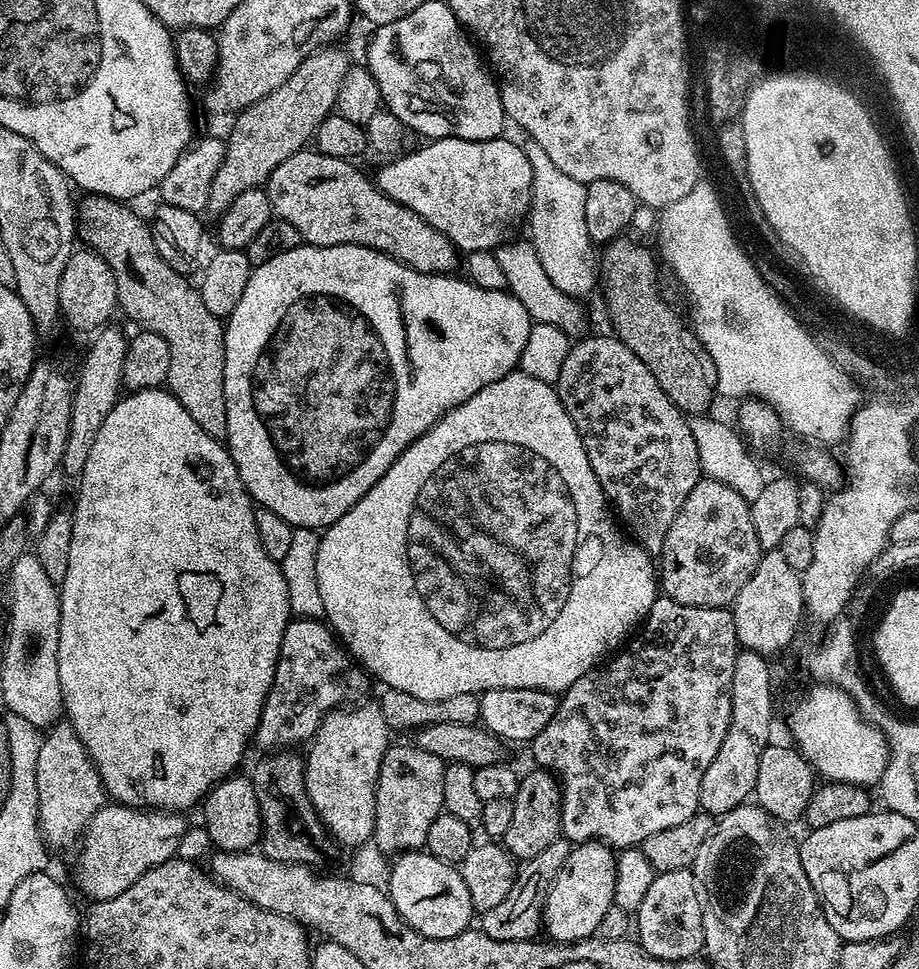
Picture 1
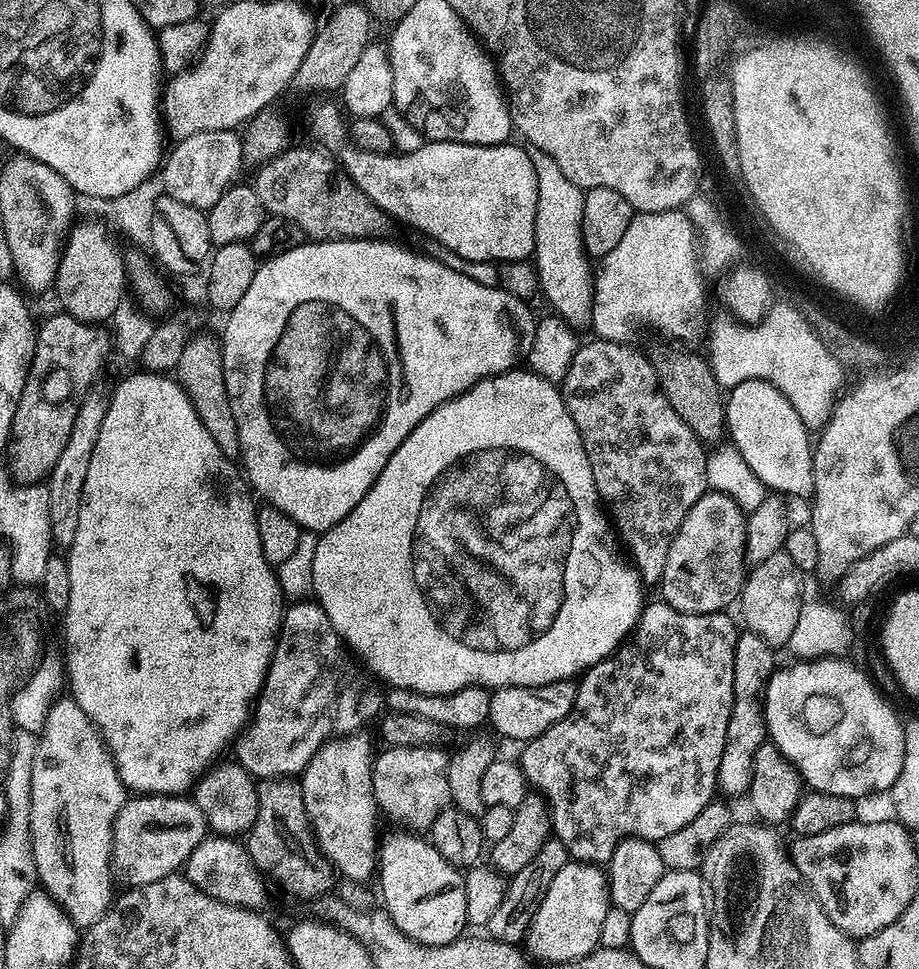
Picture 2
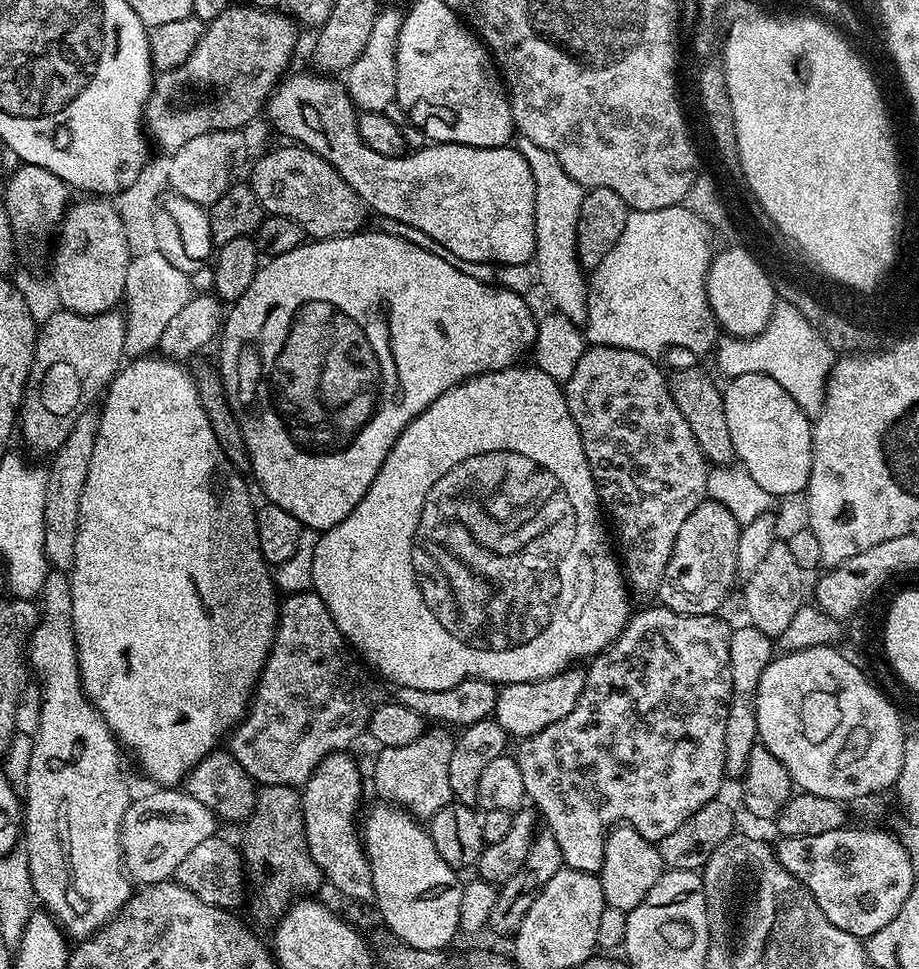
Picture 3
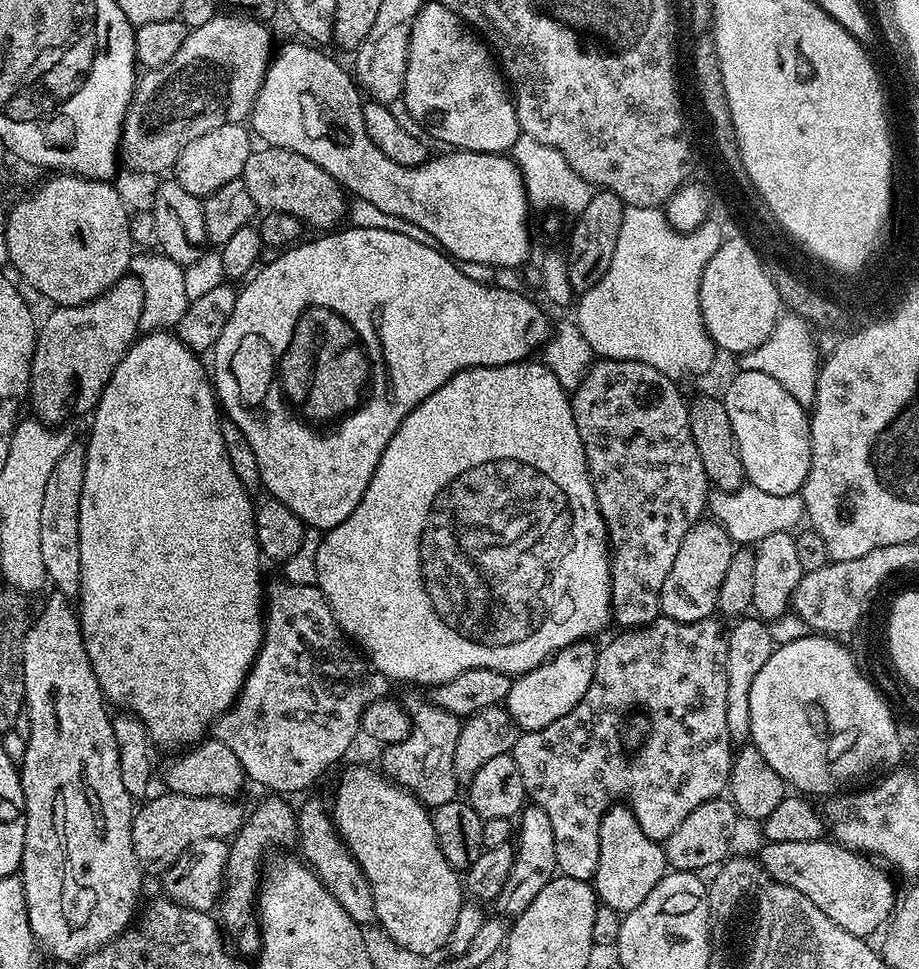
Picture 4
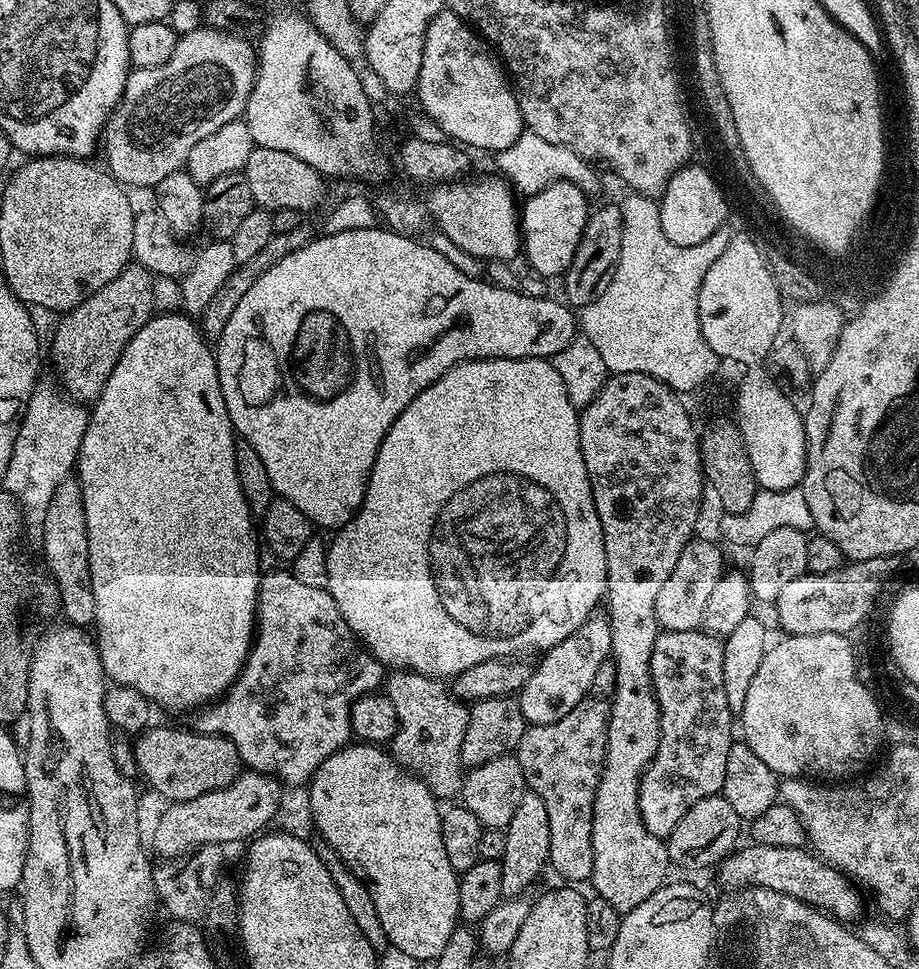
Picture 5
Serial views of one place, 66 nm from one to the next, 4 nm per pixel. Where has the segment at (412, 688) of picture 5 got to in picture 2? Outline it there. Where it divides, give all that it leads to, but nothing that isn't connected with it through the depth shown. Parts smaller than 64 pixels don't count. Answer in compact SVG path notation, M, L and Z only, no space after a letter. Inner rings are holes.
M391 746L385 747L383 749L385 752L375 757L372 761L372 785L374 786L374 798L376 799L376 807L382 813L383 819L384 816L388 820L393 820L396 824L401 824L401 829L411 830L416 834L424 834L429 831L434 822L434 818L438 818L438 814L442 814L442 810L446 807L449 807L452 803L450 798L450 781L446 778L446 766L448 765L449 753L445 751L443 747L438 748L394 748Z

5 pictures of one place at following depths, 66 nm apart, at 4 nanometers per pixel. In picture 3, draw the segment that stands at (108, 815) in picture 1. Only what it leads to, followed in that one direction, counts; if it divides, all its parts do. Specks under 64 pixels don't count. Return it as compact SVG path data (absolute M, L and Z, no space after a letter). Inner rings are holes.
M164 786L152 791L156 792L129 803L120 827L120 854L124 857L125 869L140 886L173 879L186 854L218 832L216 815L187 790Z

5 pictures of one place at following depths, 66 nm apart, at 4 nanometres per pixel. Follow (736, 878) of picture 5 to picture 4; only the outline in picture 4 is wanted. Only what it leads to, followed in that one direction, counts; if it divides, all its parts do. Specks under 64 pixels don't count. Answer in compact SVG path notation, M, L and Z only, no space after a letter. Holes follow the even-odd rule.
M831 838L814 842L768 842L765 845L758 853L761 866L778 882L798 890L798 894L806 894L806 898L810 898L830 922L842 926L842 930L872 938L889 923L898 904L898 892L896 896L891 878L875 859Z

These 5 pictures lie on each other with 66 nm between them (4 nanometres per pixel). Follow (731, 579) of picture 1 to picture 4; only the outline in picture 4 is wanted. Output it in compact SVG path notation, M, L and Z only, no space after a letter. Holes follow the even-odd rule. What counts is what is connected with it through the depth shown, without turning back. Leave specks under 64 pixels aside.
M701 522L694 525L682 538L678 555L670 574L666 574L666 586L662 586L660 610L665 616L678 622L698 622L709 619L717 611L722 580L730 569L734 545L719 522Z

